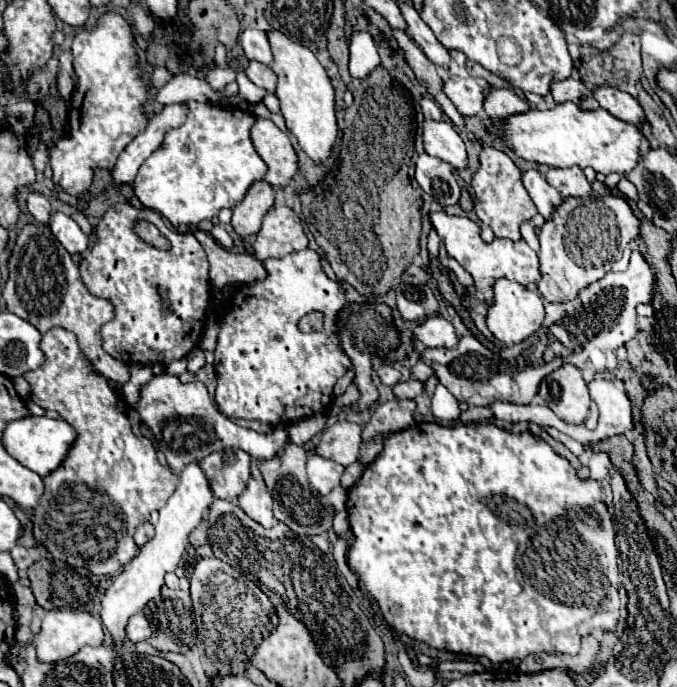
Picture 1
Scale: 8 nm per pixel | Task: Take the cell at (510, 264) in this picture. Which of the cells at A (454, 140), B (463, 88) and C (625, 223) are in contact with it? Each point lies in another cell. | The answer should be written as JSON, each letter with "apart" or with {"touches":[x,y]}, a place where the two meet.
{"A":"apart","B":"apart","C":{"touches":[539,269]}}

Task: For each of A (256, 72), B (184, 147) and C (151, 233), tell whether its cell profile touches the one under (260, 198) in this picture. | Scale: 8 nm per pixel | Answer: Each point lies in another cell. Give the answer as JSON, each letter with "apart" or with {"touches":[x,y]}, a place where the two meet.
{"A":"apart","B":{"touches":[247,191]},"C":"apart"}

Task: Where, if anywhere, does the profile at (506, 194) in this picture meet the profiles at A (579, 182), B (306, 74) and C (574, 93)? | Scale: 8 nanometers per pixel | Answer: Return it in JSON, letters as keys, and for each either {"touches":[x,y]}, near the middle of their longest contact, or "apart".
{"A":"apart","B":"apart","C":"apart"}

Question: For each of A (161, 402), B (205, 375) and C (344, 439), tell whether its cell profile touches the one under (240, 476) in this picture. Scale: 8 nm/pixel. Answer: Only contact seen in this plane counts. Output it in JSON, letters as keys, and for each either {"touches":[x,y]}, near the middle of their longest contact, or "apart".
{"A":{"touches":[227,448]},"B":"apart","C":"apart"}

